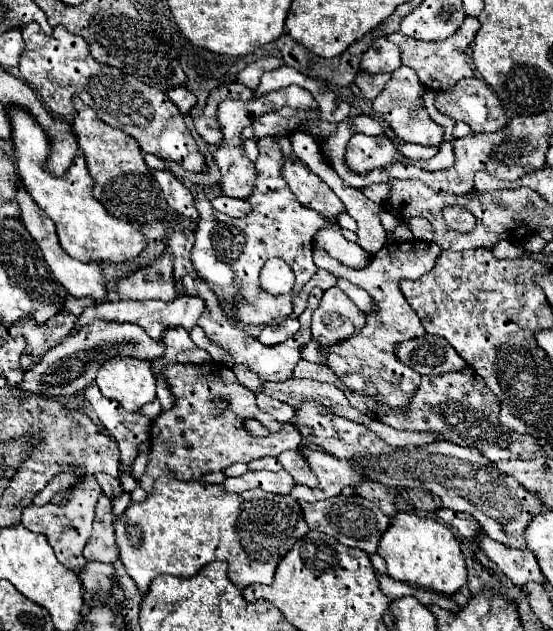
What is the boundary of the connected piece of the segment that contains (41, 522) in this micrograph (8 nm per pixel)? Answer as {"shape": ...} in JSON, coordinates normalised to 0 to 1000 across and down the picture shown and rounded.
{"shape":[[[152,754],[145,767],[127,773],[127,783],[119,786],[119,792],[112,792],[108,799],[80,799],[80,802],[65,802],[54,799],[43,805],[40,811],[40,830],[65,843],[65,846],[80,846],[90,859],[90,865],[98,868],[105,887],[130,906],[145,910],[148,900],[156,897],[156,887],[148,881],[148,868],[156,865],[159,853],[163,853],[163,840],[166,840],[166,824],[170,824],[170,802],[177,796],[184,783],[184,773],[174,761],[174,754]]]}

